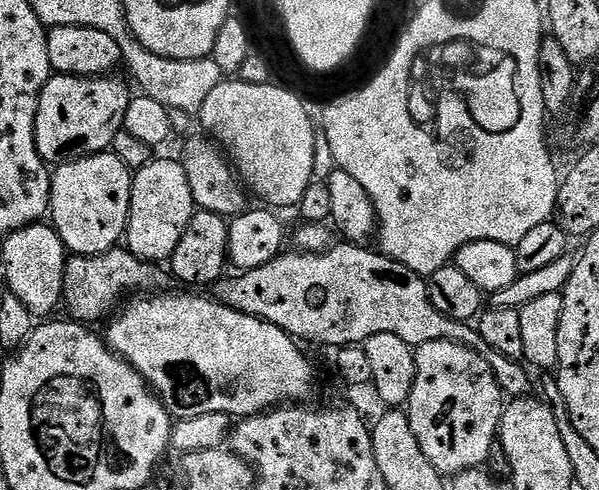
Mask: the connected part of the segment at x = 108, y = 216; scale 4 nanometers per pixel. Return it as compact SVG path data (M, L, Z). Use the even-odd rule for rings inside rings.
M110 150L70 160L52 171L49 220L68 253L104 256L126 237L132 179L131 169Z

